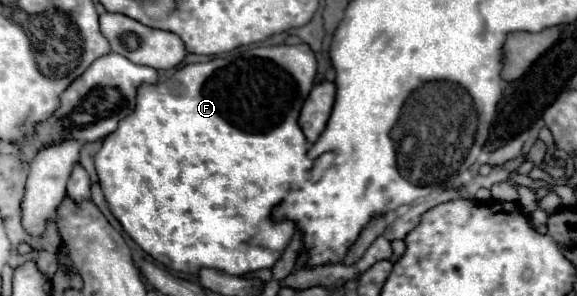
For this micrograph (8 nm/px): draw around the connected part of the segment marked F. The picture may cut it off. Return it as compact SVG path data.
M306 43L274 45L274 47L256 47L248 53L248 57L226 57L226 59L218 57L218 59L212 59L208 63L186 65L164 83L142 85L138 91L138 107L134 109L134 115L122 119L118 129L104 139L102 149L94 157L104 197L108 201L112 215L120 221L122 229L148 255L152 255L158 263L166 265L172 271L198 275L200 269L208 267L208 269L216 269L216 271L228 273L228 275L242 277L246 273L254 273L260 269L272 269L274 263L282 257L282 253L284 253L284 249L286 249L286 245L296 229L296 223L290 219L282 219L276 223L272 219L272 209L288 195L290 182L308 179L307 175L310 175L310 165L308 165L310 161L306 157L308 141L298 125L298 115L300 115L300 109L302 109L302 105L304 105L312 85L314 85L316 67L318 67L316 55Z

